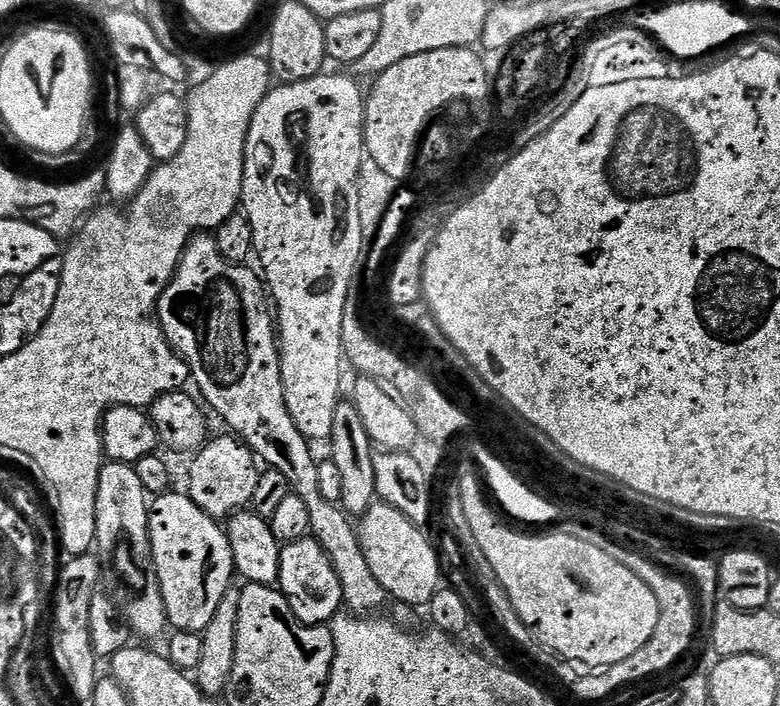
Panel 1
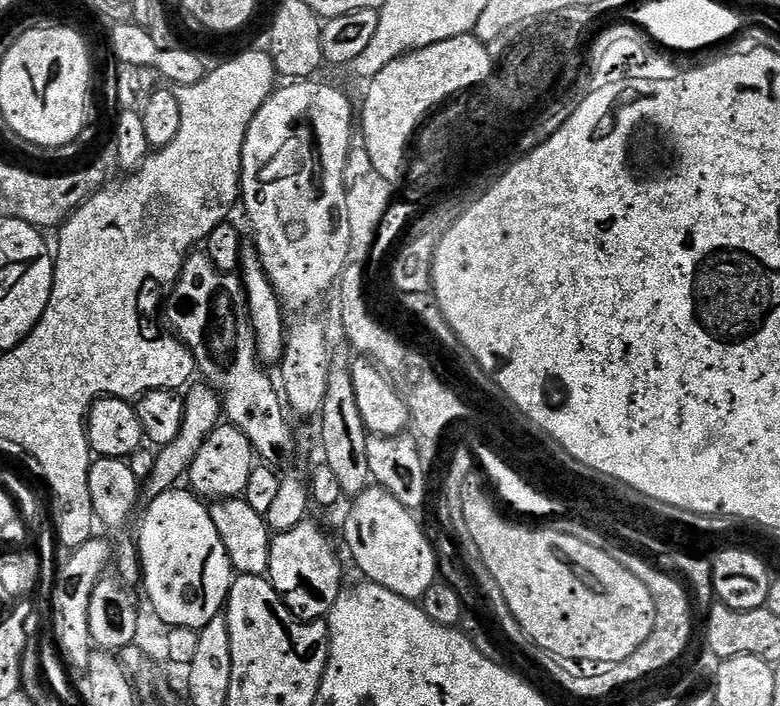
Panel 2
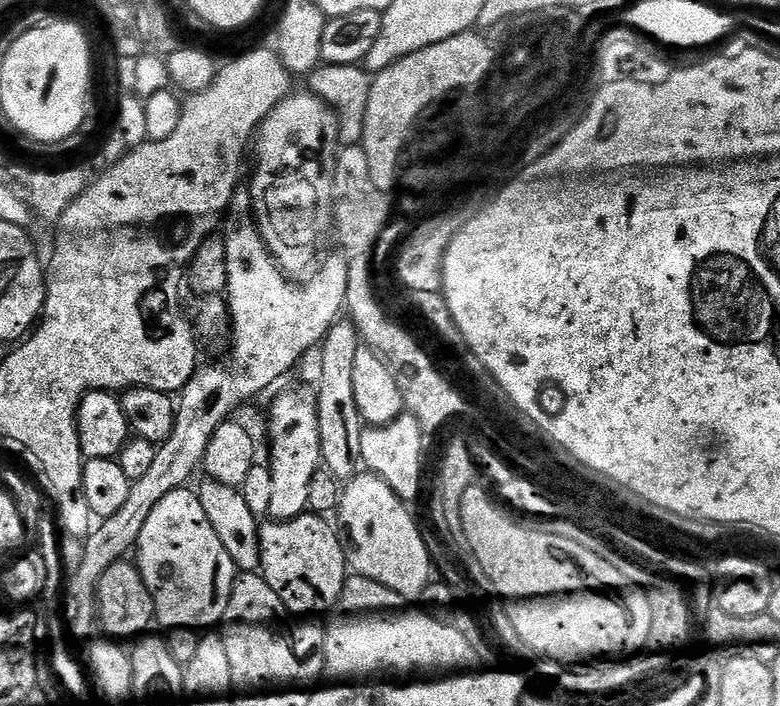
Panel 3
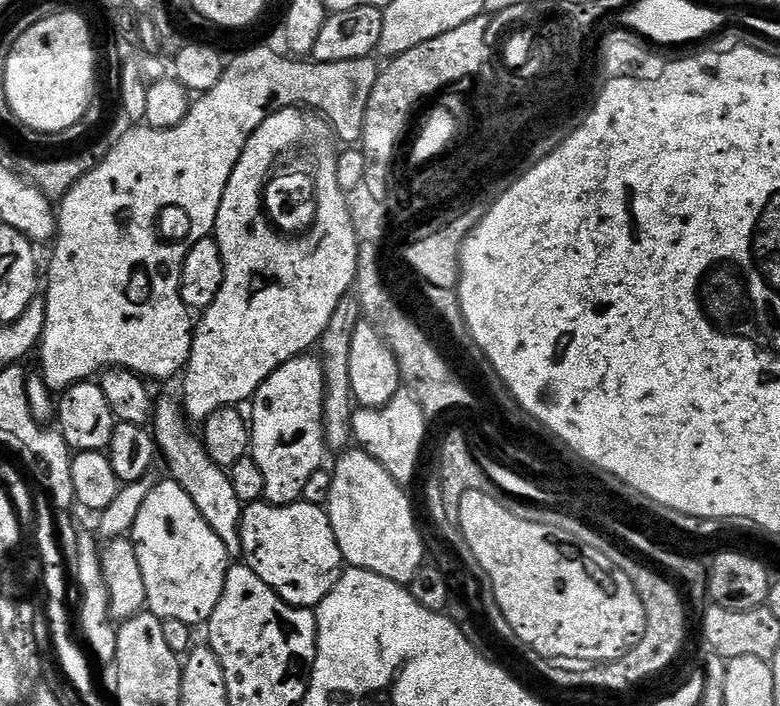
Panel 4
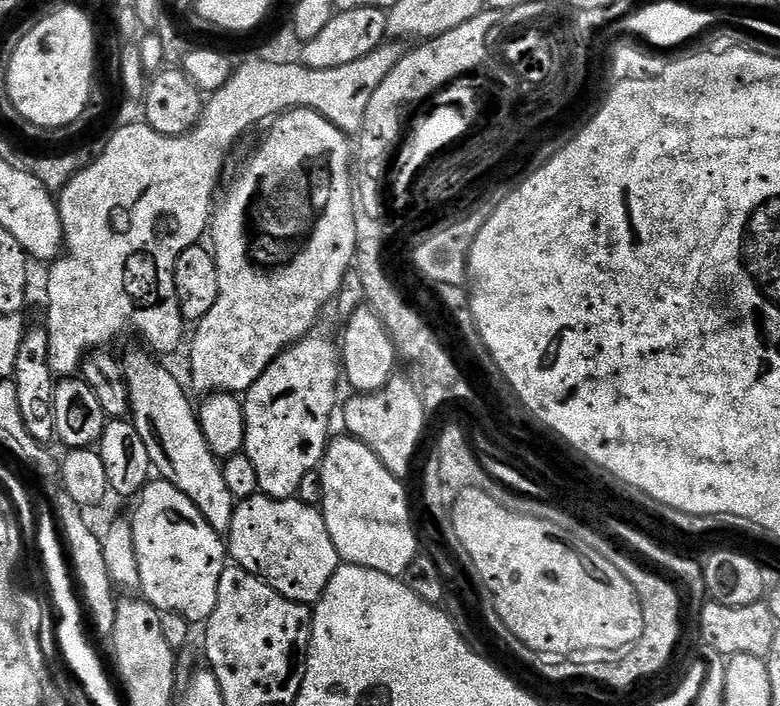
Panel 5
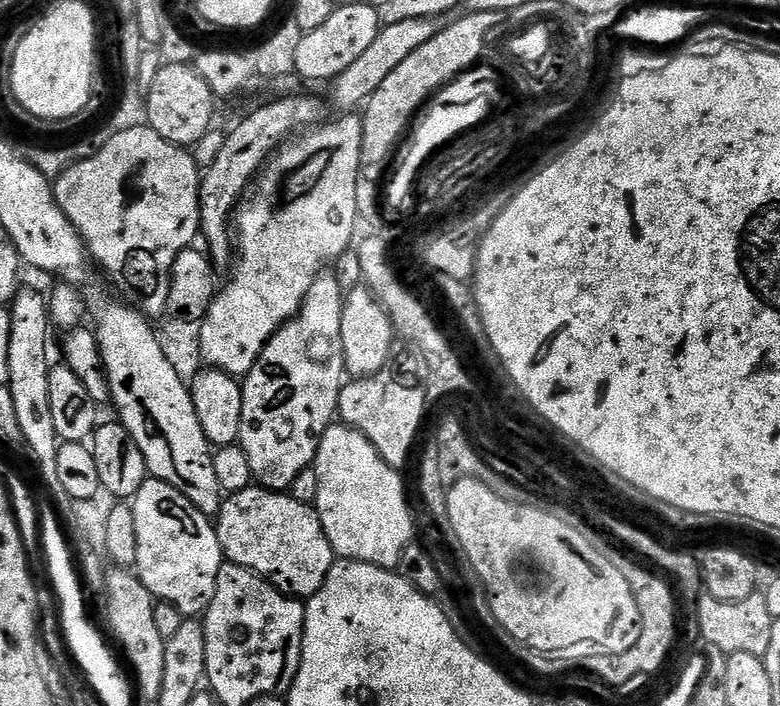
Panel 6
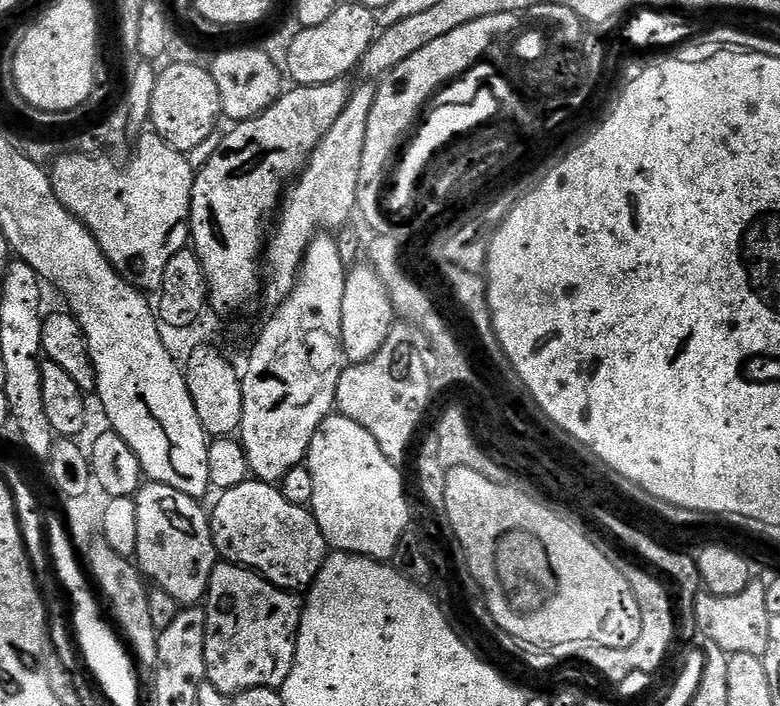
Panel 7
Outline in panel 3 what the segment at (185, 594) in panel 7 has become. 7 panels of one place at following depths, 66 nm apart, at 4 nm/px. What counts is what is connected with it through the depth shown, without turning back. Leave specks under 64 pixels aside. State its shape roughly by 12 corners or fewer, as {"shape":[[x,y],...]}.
{"shape":[[175,488],[134,560],[164,630],[212,630],[238,569]]}

